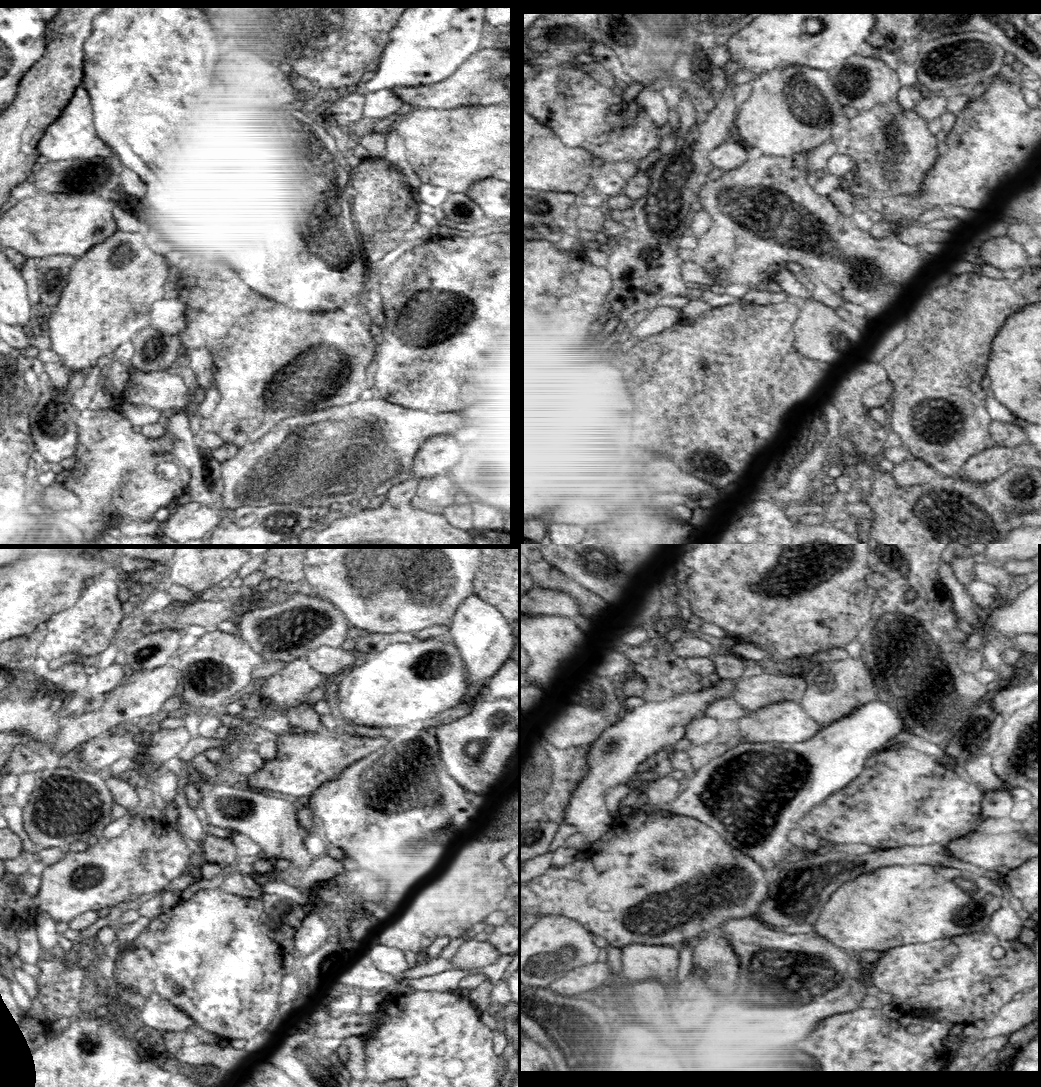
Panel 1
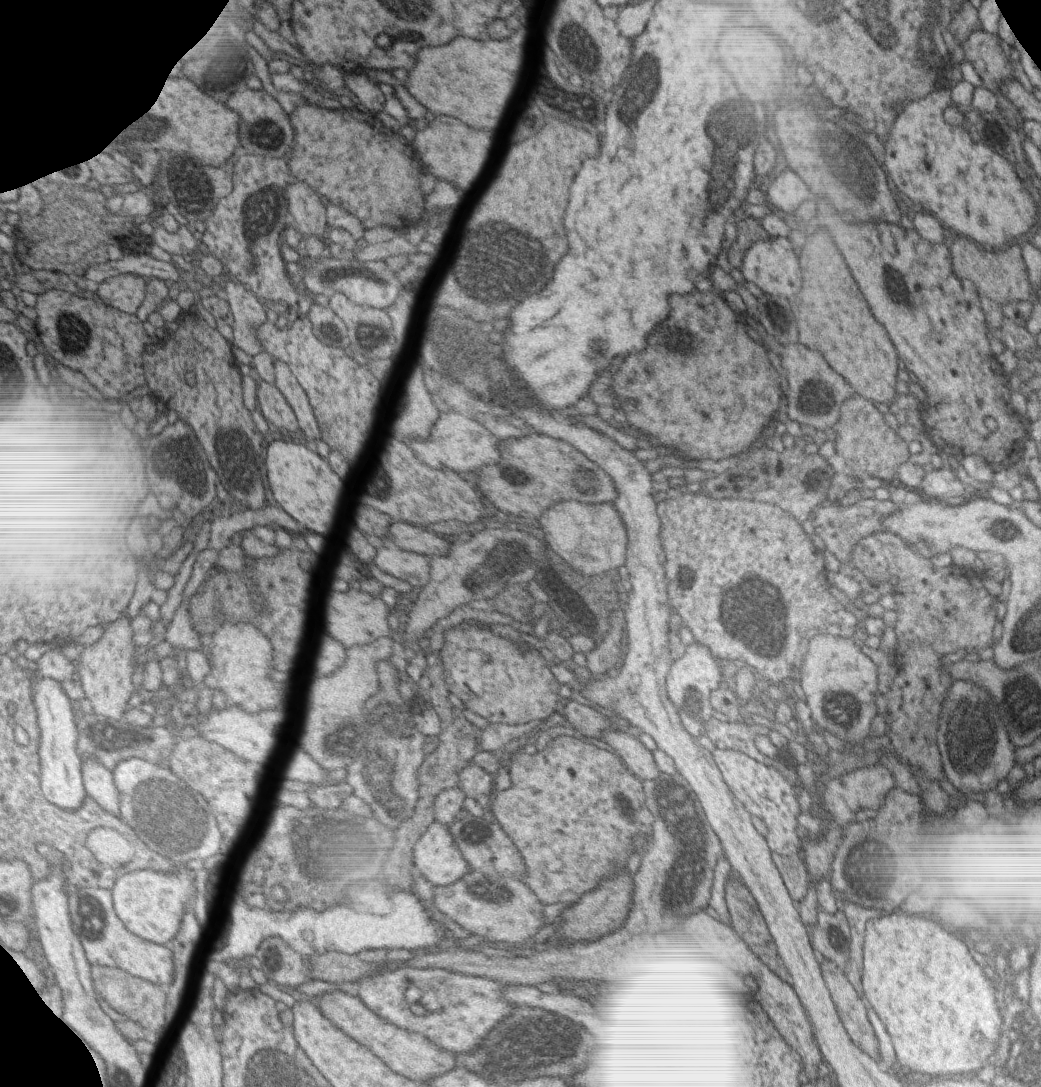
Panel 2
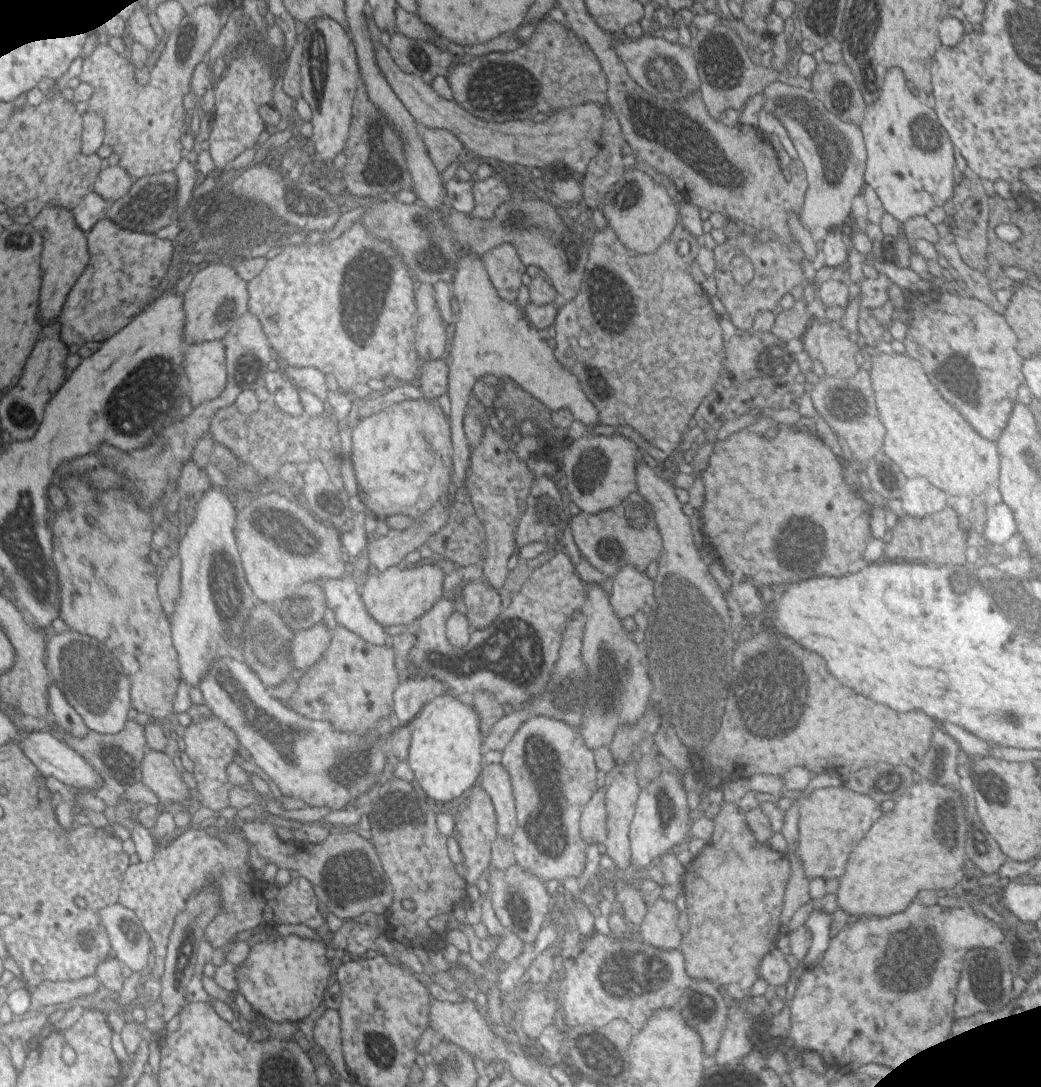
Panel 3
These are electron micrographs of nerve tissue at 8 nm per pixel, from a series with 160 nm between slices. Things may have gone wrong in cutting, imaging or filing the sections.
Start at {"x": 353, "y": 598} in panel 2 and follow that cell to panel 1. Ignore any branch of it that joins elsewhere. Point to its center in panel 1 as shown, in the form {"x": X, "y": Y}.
{"x": 557, "y": 645}

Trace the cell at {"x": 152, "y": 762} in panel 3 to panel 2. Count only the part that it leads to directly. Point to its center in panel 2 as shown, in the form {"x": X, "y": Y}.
{"x": 104, "y": 669}

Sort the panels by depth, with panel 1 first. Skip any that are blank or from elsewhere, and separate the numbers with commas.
1, 3, 2

